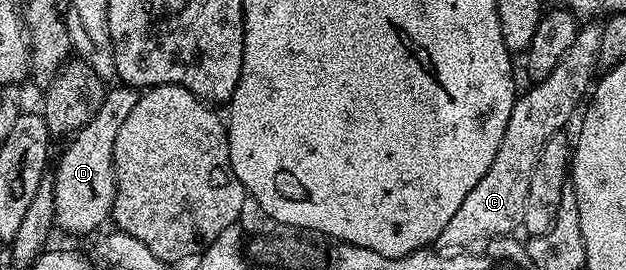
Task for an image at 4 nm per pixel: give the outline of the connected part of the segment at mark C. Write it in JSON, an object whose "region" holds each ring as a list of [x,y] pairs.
{"region":[[[582,25],[577,31],[571,48],[567,48],[567,52],[563,52],[563,60],[559,60],[559,64],[555,64],[555,68],[551,68],[551,72],[546,78],[534,81],[533,87],[526,94],[524,91],[518,97],[517,103],[511,108],[511,120],[507,120],[507,132],[503,132],[503,144],[499,144],[499,148],[495,152],[495,160],[491,160],[491,168],[487,168],[487,176],[483,176],[483,180],[479,180],[479,184],[475,184],[475,188],[471,188],[471,192],[467,192],[467,200],[463,200],[463,204],[459,204],[459,212],[455,212],[455,216],[451,216],[451,220],[447,220],[447,228],[443,228],[443,232],[436,240],[438,247],[469,248],[474,244],[484,243],[490,238],[512,235],[513,229],[521,226],[523,208],[527,204],[527,188],[531,188],[531,172],[535,172],[539,152],[543,152],[543,144],[547,144],[547,140],[551,140],[551,136],[562,133],[566,129],[565,125],[572,120],[573,113],[575,113],[575,118],[579,107],[586,101],[591,90],[591,83],[595,78],[593,72],[596,69],[598,71],[599,68],[597,57],[602,40],[603,32],[600,25]]]}

